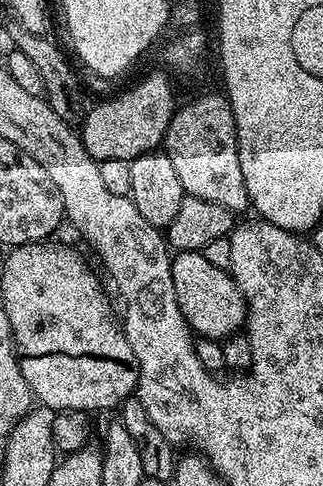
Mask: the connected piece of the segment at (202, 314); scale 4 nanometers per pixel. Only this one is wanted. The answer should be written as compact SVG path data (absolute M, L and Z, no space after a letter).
M201 252L177 253L171 259L170 269L176 302L191 333L222 342L225 336L232 335L237 328L239 331L245 325L246 300L227 269L212 266Z

